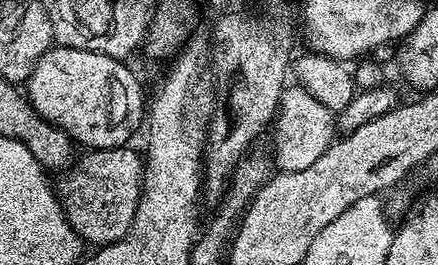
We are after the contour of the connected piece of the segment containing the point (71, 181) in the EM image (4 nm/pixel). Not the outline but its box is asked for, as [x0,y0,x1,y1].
[57,145,145,248]

